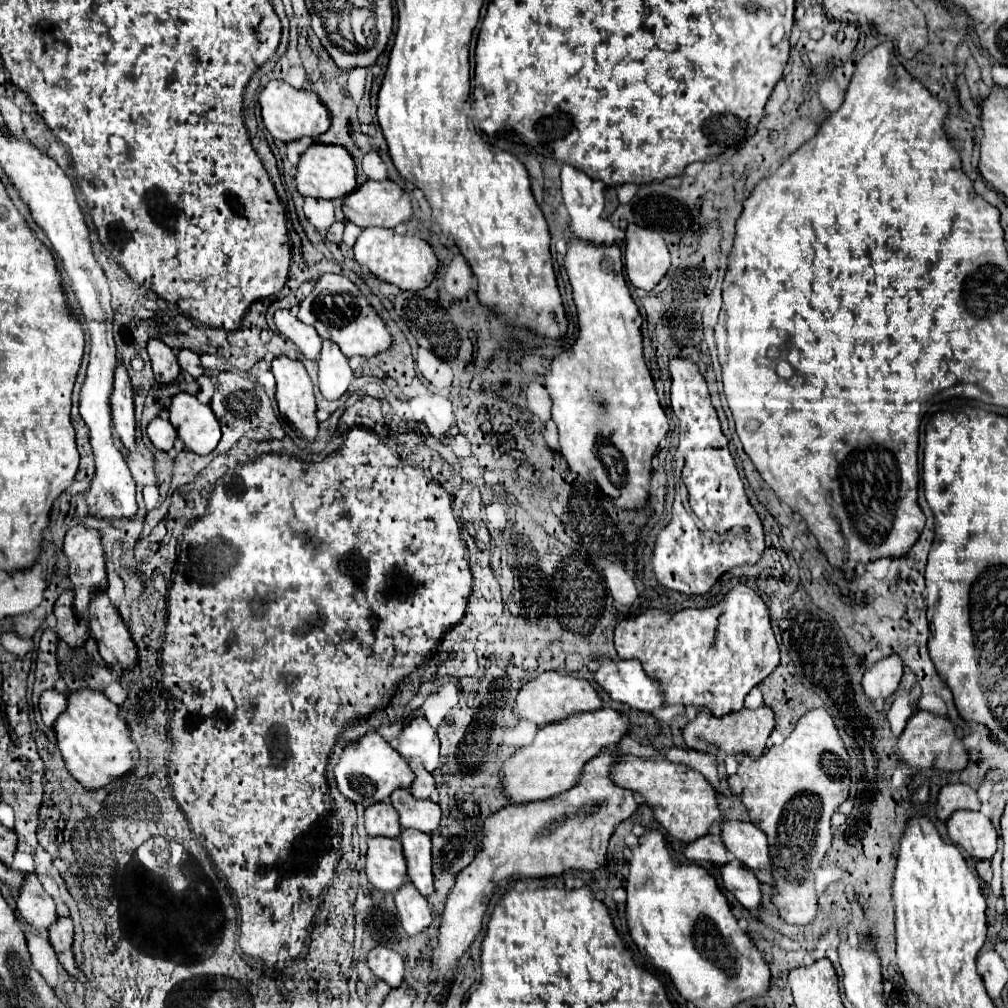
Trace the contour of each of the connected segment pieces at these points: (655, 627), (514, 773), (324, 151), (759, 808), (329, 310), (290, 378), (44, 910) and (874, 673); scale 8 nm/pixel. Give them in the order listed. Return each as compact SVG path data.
M742 582L736 584L726 594L726 598L712 608L684 608L674 614L664 610L646 610L638 616L624 618L616 624L614 644L620 658L640 660L646 674L660 680L666 694L666 704L694 704L698 708L712 710L712 714L716 716L726 716L734 710L742 710L746 694L766 676L770 676L780 660L780 650L768 608L760 594Z
M598 708L594 712L574 714L562 722L552 722L540 728L534 742L516 750L502 766L504 790L510 802L534 802L552 798L570 790L586 762L600 754L608 746L616 746L630 730L630 720L624 712L612 708Z
M314 142L302 156L296 174L296 188L302 196L322 198L322 200L336 200L348 196L356 188L356 166L352 156L342 146L320 144Z
M818 708L818 710L806 712L798 720L794 732L780 746L772 746L758 758L744 756L742 762L738 764L738 772L728 778L730 788L746 804L752 824L756 824L768 836L770 856L774 866L774 886L778 890L778 894L772 896L772 902L788 924L808 926L816 918L818 898L814 890L814 872L818 870L820 860L824 858L826 850L832 844L830 816L848 798L850 778L848 778L846 762L848 762L848 752L844 748L844 742L838 736L838 730L830 714Z
M324 274L316 282L312 294L302 300L298 318L304 324L314 326L320 338L336 342L346 358L376 356L392 346L392 334L386 328L386 322L376 314L376 310L360 292L360 288L340 274Z
M278 356L272 360L272 374L276 378L280 414L284 414L308 440L314 440L318 432L316 398L304 364L288 356Z
M34 872L24 874L16 906L20 914L26 918L26 922L38 930L48 930L48 926L56 920L54 900L50 894L46 894L42 882Z
M890 654L890 656L878 660L874 666L870 666L862 678L862 686L864 686L866 696L870 700L892 696L900 684L902 666L904 664L898 654Z

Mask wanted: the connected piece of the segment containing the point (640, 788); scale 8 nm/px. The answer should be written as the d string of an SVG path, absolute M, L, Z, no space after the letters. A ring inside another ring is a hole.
M632 754L618 756L618 764L612 770L612 778L618 786L638 792L648 806L654 808L656 820L668 830L668 834L680 842L694 842L710 834L712 824L722 824L724 814L718 804L718 792L714 786L696 770L686 764L674 764L662 760L662 756L640 758Z

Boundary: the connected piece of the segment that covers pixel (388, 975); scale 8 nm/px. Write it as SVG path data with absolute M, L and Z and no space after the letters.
M376 946L368 954L368 966L380 980L390 984L392 988L398 988L402 984L404 960L398 952L394 952L386 946Z

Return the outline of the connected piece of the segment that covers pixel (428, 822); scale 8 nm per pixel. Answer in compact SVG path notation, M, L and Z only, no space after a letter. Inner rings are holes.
M394 790L392 806L400 814L402 828L414 828L432 834L440 824L440 806L430 800L416 800L408 790Z

